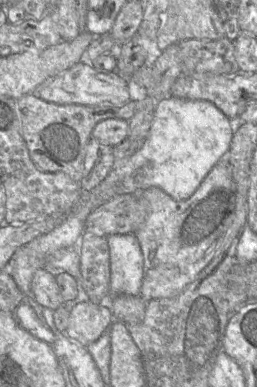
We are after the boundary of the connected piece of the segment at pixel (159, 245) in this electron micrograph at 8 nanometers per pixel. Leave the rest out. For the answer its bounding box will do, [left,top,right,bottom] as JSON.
[134,152,238,301]

